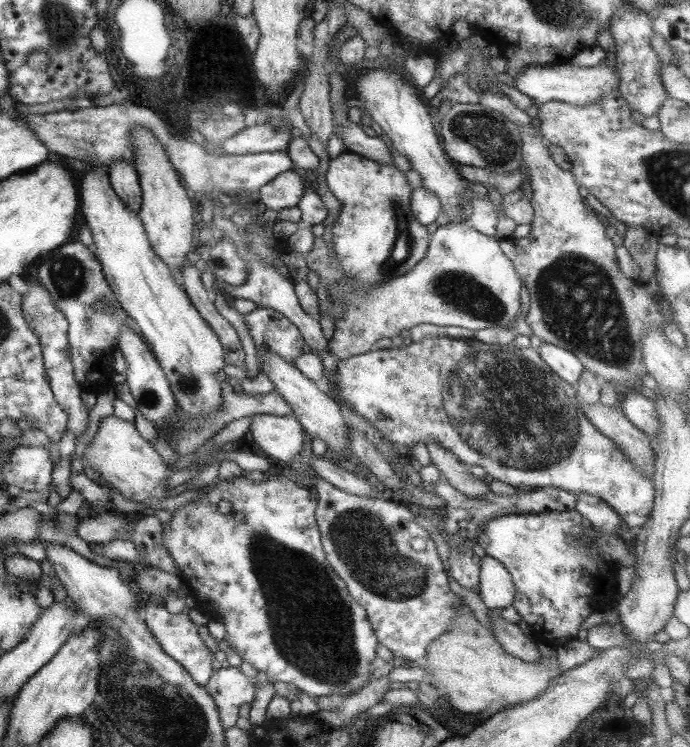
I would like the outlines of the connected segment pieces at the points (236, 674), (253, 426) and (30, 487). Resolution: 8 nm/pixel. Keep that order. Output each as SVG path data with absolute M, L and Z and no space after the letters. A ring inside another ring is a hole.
M224 664L218 670L212 671L203 687L217 705L217 713L219 713L223 730L235 726L238 717L237 708L241 704L251 704L255 688L269 683L267 676L261 672L257 672L254 680L257 682L256 685L252 683L249 676L241 673L239 667L229 664Z
M257 414L251 418L248 429L253 442L268 456L275 460L294 460L303 444L305 432L292 414L272 416Z
M19 445L9 451L8 462L1 462L1 479L15 492L29 491L49 495L54 465L49 447Z

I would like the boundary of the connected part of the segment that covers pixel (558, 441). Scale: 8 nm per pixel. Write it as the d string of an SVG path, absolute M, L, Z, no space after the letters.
M424 337L416 343L402 345L400 347L389 349L374 348L364 354L353 356L351 359L335 361L336 384L330 394L334 394L333 400L337 404L346 404L353 411L361 416L366 422L369 422L382 438L398 446L401 450L410 449L412 445L424 443L429 440L439 444L441 448L453 452L455 458L463 465L481 466L486 471L488 480L500 480L514 487L518 491L527 491L530 489L541 489L544 487L559 488L571 495L587 493L603 500L617 515L622 522L625 522L629 528L640 527L647 520L652 510L654 502L654 486L652 478L645 478L637 472L635 464L624 456L609 438L602 436L583 415L579 409L579 402L574 386L566 384L553 373L543 360L537 355L535 349L522 350L515 348L512 343L509 344L483 344L474 338L451 339L447 337Z

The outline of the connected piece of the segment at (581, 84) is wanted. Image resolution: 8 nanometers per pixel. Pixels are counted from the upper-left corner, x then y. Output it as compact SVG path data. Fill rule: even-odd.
M609 30L599 32L595 42L603 49L604 56L606 56L609 63L601 63L601 65L598 64L593 67L581 67L569 65L569 63L560 63L557 65L551 64L523 68L523 70L513 78L513 88L527 95L527 97L532 98L536 106L551 100L567 102L567 104L573 104L573 106L589 106L589 104L593 104L593 102L595 102L597 98L601 98L603 94L607 94L607 92L618 88L619 84L614 42Z

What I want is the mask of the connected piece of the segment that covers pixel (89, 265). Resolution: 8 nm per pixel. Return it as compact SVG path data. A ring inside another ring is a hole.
M74 235L49 254L49 260L37 268L36 278L68 322L66 334L74 380L79 386L87 385L95 397L108 389L113 390L108 383L114 375L115 354L119 354L119 326L132 326L132 322L116 301L91 248L81 244ZM97 300L105 300L109 309L105 312L93 309L93 302Z

